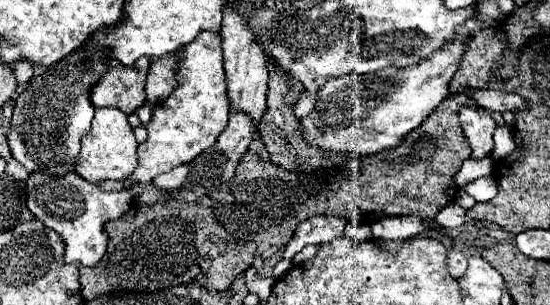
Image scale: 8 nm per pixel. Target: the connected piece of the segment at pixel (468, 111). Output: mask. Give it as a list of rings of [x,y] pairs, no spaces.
[[[463,107],[459,111],[459,123],[463,127],[463,135],[467,137],[473,157],[487,157],[493,149],[493,131],[497,127],[491,113],[483,107]]]

